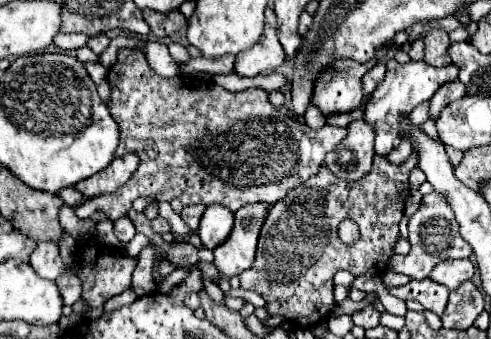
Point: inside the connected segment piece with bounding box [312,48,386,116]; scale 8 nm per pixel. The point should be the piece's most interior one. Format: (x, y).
(338, 89)

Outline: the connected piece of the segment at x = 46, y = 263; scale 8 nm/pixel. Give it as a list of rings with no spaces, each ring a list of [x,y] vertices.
[[[40,242],[36,246],[30,256],[30,266],[36,270],[38,276],[48,280],[56,280],[66,270],[66,264],[58,254],[58,244],[52,242]]]

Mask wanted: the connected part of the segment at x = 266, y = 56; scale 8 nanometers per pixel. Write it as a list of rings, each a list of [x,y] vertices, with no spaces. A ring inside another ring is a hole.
[[[266,22],[260,40],[248,52],[236,56],[236,72],[240,76],[256,76],[268,70],[276,70],[284,64],[284,48],[278,40],[278,28],[272,22]]]

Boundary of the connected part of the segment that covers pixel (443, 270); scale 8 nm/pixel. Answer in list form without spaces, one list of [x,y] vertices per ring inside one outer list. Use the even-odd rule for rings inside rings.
[[[468,258],[464,260],[444,260],[434,266],[430,278],[438,284],[444,284],[448,290],[456,290],[462,282],[470,280],[474,274],[474,266]]]

